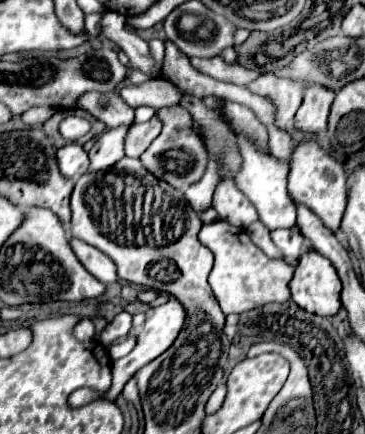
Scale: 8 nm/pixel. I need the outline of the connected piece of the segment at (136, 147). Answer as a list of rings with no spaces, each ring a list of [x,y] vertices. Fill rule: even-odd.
[[[153,116],[149,122],[133,124],[131,132],[127,134],[125,154],[139,158],[147,150],[147,144],[151,144],[159,136],[159,132],[161,132],[161,120],[157,116]]]

